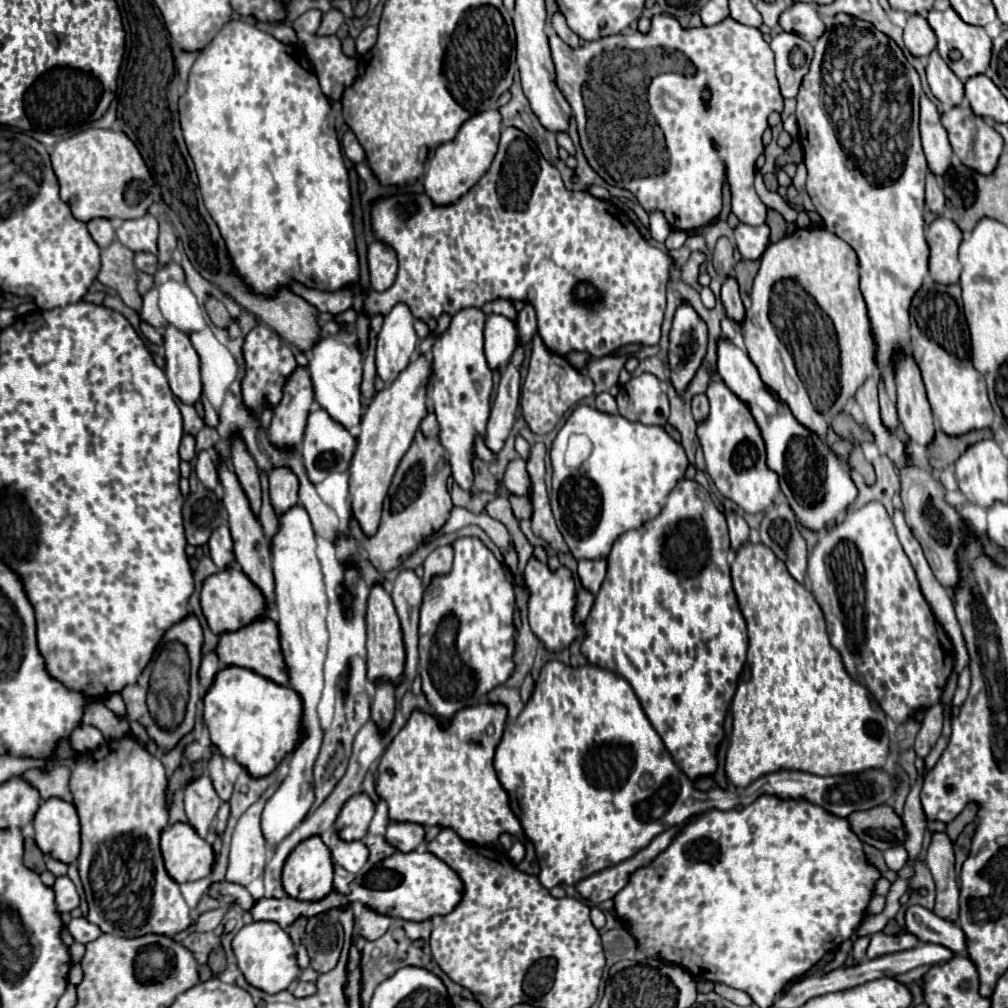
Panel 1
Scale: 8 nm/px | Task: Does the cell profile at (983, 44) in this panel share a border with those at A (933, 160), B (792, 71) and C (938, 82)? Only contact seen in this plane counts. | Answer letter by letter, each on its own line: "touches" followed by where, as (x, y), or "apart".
A: apart
B: apart
C: touches (948, 65)

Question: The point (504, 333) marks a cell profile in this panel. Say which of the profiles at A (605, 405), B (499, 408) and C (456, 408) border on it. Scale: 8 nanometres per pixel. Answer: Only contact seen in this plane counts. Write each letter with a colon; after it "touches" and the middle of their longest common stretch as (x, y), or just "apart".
A: apart
B: touches (510, 357)
C: touches (483, 345)

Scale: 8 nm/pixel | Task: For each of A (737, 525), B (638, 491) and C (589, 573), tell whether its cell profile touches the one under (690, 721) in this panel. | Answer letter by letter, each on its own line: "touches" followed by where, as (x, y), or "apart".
A: touches (728, 532)
B: touches (647, 520)
C: touches (605, 576)

